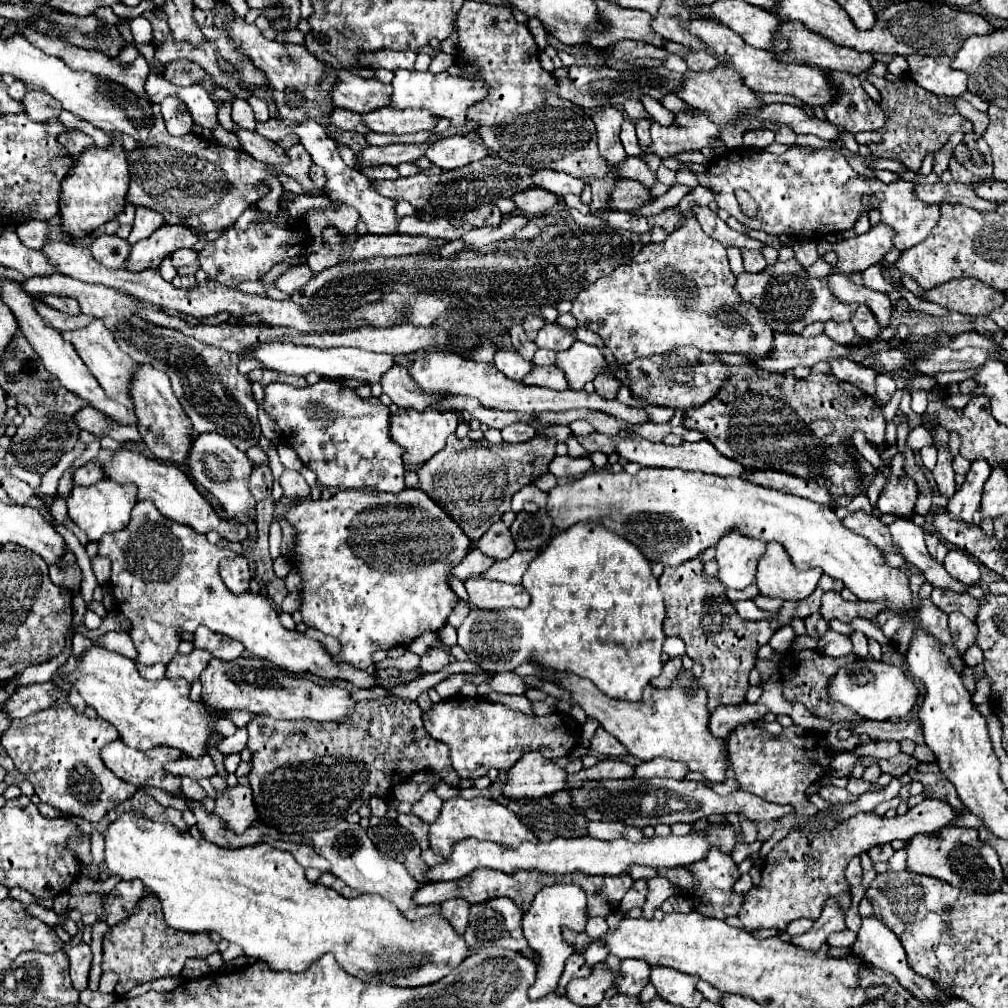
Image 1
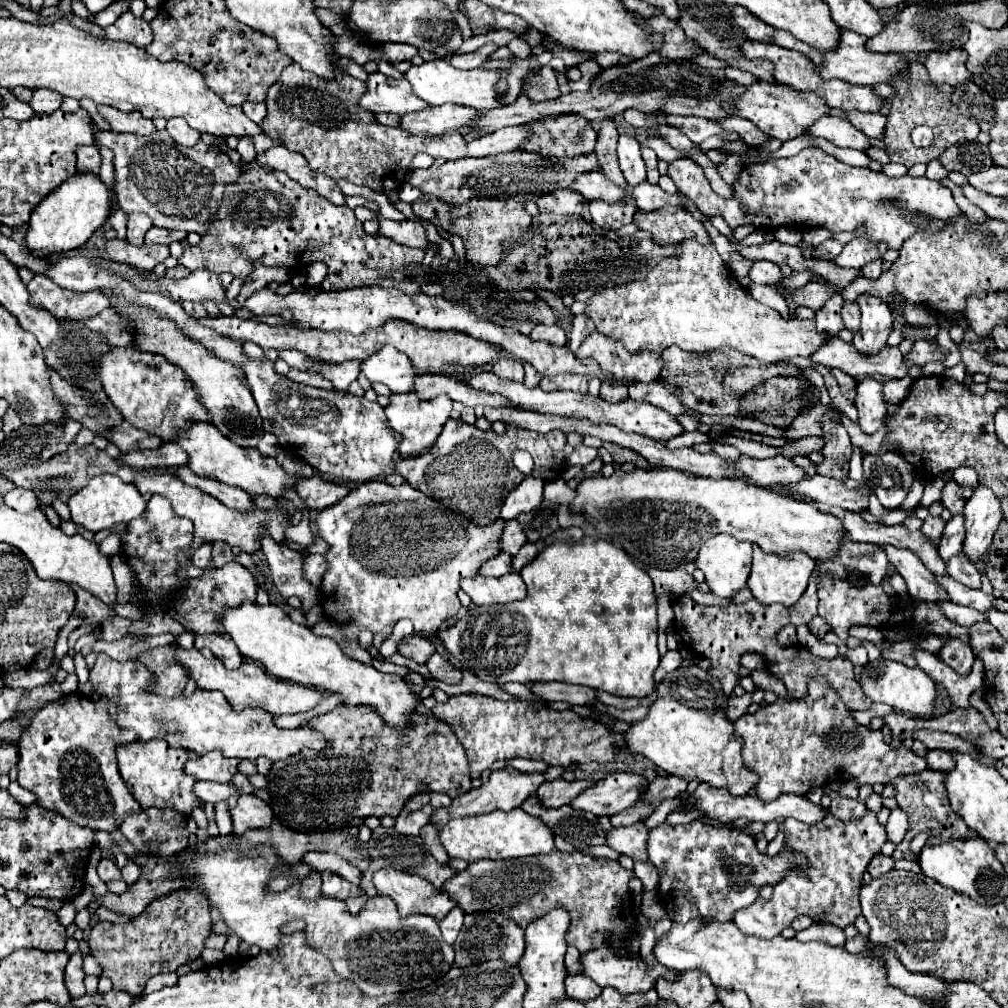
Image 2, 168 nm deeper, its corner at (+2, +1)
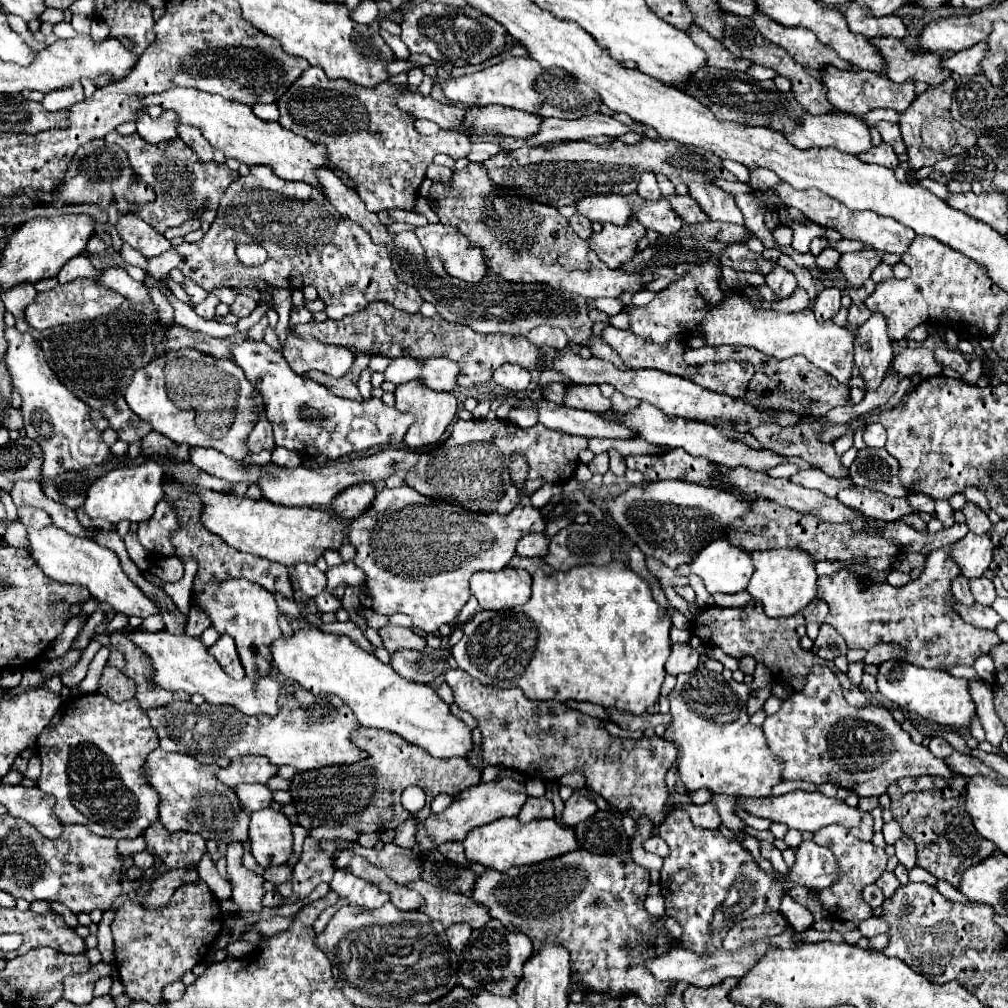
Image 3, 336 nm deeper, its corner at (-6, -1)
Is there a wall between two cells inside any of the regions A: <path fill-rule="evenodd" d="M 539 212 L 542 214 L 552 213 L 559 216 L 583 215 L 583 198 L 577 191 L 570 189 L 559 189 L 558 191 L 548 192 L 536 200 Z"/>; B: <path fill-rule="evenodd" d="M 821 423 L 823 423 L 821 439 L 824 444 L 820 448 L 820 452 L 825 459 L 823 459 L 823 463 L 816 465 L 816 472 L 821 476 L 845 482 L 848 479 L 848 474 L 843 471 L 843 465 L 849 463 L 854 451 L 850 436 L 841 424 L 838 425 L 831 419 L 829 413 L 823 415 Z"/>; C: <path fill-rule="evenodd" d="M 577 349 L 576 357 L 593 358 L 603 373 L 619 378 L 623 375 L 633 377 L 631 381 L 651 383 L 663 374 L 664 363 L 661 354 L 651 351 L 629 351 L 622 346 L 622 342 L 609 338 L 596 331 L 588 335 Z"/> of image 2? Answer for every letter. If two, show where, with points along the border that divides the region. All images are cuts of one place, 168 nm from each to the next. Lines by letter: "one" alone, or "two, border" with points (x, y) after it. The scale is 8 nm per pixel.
A: one
B: one
C: one

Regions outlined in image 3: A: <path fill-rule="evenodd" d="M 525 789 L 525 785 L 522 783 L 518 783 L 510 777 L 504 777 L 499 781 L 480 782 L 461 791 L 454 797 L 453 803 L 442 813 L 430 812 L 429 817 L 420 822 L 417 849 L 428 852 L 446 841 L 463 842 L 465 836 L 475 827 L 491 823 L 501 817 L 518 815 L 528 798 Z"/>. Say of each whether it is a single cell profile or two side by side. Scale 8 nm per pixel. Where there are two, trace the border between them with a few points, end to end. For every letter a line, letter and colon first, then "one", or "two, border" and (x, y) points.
A: one

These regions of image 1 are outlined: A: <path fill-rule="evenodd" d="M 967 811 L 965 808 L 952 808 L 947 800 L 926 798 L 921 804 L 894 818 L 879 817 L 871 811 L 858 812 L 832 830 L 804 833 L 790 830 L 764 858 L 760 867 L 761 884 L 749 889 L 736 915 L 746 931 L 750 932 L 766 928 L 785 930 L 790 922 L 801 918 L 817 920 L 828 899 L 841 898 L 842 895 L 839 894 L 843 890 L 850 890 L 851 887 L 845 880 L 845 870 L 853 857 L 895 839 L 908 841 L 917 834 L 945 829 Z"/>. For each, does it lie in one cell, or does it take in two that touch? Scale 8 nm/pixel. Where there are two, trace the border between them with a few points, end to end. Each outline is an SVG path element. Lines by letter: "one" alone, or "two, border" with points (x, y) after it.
A: one

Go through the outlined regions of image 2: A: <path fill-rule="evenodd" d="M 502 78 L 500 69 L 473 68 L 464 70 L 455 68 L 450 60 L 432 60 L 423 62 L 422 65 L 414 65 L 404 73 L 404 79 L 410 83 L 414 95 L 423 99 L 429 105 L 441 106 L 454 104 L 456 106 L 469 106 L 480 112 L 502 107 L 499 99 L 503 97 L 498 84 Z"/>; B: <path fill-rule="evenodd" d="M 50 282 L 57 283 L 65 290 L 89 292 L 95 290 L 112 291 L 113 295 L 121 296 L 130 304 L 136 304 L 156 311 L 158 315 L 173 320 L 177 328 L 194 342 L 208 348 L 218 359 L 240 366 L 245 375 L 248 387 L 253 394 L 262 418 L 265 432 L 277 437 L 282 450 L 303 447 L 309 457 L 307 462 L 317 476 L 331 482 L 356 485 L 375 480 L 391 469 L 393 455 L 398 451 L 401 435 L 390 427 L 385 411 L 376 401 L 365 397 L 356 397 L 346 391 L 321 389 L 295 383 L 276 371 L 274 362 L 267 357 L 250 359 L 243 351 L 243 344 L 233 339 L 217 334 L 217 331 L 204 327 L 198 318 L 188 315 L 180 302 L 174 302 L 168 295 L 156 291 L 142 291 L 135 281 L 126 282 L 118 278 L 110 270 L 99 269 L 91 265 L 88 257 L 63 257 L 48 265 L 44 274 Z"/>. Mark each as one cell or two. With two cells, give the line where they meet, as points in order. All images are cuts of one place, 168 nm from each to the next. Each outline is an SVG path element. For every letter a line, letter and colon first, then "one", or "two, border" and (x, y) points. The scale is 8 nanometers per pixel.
A: one
B: one

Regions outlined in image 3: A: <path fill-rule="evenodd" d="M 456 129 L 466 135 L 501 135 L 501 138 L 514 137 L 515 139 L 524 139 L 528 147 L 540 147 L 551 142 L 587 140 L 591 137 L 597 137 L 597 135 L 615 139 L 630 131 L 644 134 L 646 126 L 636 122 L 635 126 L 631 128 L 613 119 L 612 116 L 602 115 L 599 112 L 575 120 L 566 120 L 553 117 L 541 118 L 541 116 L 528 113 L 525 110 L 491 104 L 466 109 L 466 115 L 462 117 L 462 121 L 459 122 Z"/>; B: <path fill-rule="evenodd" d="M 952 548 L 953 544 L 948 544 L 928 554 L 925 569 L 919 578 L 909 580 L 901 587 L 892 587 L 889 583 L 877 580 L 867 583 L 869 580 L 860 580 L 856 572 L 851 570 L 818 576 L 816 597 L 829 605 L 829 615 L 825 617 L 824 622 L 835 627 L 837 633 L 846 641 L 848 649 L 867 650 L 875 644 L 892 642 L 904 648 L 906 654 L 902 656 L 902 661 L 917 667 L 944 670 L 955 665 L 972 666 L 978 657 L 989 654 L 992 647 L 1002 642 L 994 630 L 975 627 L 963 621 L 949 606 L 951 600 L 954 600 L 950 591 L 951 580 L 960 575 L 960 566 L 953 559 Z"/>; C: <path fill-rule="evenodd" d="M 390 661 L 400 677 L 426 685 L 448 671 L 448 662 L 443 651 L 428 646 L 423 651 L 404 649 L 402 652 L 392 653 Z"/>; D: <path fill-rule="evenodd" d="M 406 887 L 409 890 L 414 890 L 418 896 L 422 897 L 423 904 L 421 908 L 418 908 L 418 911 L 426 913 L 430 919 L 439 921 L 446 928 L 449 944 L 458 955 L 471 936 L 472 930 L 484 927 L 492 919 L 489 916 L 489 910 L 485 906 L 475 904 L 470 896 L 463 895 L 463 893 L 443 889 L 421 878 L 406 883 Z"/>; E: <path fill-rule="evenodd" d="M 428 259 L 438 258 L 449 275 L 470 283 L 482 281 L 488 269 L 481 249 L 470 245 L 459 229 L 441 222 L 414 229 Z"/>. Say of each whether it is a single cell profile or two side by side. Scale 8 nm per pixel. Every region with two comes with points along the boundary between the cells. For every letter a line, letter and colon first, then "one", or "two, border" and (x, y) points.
A: two, border (542, 118), (537, 129), (524, 139)
B: one
C: one
D: two, border (446, 928), (450, 924), (465, 921), (472, 929)
E: one

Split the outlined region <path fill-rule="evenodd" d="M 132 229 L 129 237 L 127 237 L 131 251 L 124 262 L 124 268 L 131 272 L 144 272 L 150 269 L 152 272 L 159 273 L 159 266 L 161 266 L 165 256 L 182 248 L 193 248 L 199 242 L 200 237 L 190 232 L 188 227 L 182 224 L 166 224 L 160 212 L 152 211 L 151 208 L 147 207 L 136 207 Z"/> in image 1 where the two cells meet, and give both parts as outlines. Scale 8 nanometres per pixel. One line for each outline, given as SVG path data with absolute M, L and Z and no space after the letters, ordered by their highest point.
M136 207L134 222L131 233L127 240L129 245L136 244L137 241L151 236L151 233L165 223L165 219L160 212L152 211L147 207Z
M164 223L154 230L151 236L131 245L124 268L131 272L144 272L150 269L159 273L159 266L165 256L182 248L193 248L199 242L199 237L182 224Z

